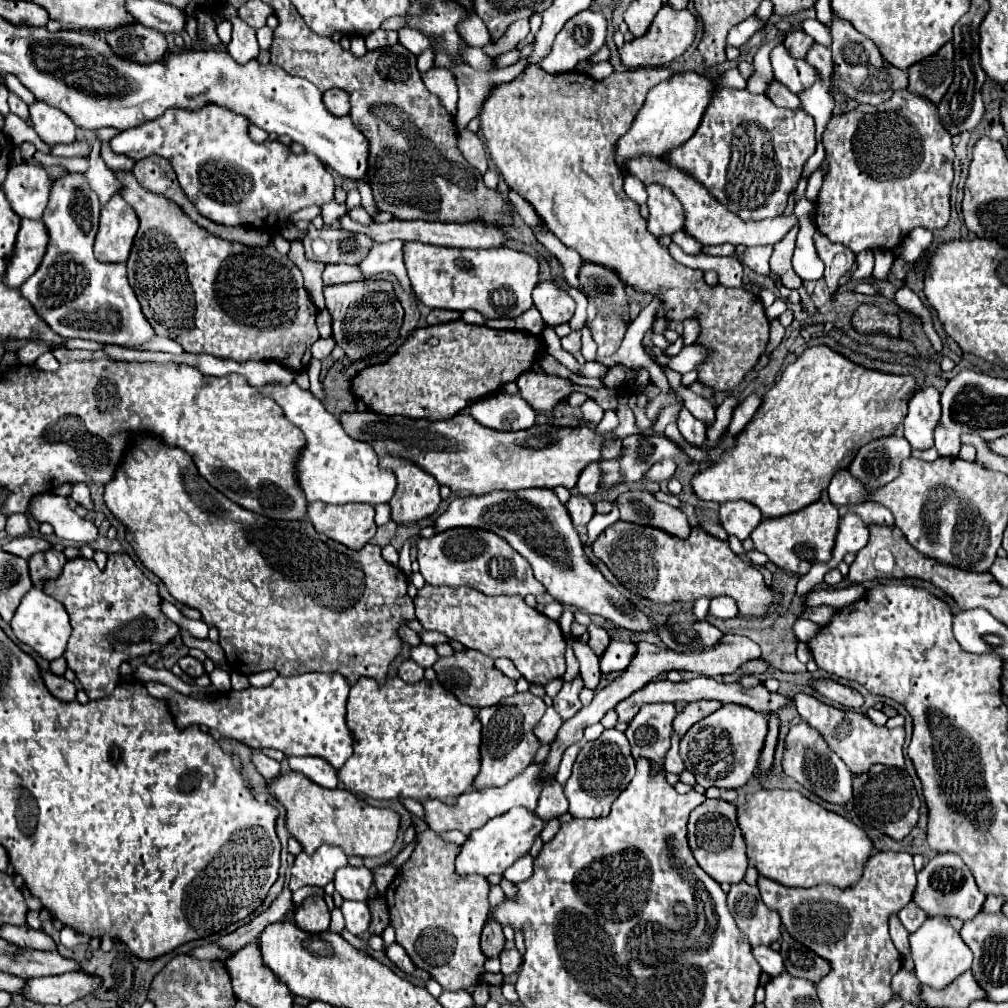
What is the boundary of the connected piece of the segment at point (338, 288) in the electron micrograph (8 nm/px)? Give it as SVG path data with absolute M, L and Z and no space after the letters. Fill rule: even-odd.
M364 280L350 284L332 284L324 288L324 298L326 298L326 308L332 314L334 340L338 342L338 346L344 348L346 356L350 356L352 360L368 358L376 352L382 352L398 338L404 310L390 282Z

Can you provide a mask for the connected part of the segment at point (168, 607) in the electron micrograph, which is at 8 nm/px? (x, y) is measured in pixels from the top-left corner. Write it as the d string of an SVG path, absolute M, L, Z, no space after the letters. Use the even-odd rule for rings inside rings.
M162 602L162 612L170 616L181 628L188 630L195 638L208 638L209 627L203 621L184 618L180 610L174 608L170 602Z

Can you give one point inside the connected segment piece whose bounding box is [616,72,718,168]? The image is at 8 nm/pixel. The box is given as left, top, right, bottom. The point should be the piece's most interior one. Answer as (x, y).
(672, 112)

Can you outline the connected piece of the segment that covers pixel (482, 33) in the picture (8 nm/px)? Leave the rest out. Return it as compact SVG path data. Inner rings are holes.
M466 10L466 20L462 20L456 26L456 30L462 36L466 46L484 46L484 44L490 44L490 34L488 34L484 22L474 12Z

